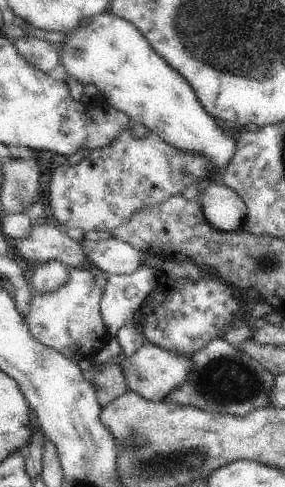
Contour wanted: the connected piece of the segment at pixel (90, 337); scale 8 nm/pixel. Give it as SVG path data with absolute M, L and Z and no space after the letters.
M76 266L76 268L70 268L68 282L62 288L58 288L56 292L44 294L44 296L32 293L30 312L25 319L34 340L46 345L48 348L57 350L76 363L78 360L82 360L82 358L91 359L94 357L111 338L106 330L106 326L104 326L104 322L102 322L100 310L102 292L103 290L96 285L94 273L91 272L91 269Z

